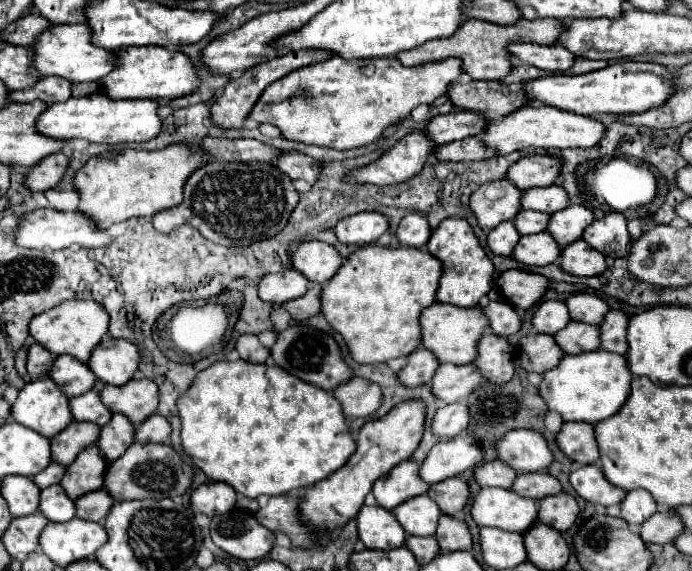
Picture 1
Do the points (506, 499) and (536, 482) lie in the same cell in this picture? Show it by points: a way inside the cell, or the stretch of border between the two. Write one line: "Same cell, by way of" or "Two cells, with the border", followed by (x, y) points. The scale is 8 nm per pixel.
Two cells, with the border (511, 488), (511, 491), (515, 491), (515, 493), (520, 495), (520, 497), (530, 497), (531, 499), (537, 500), (538, 502)

